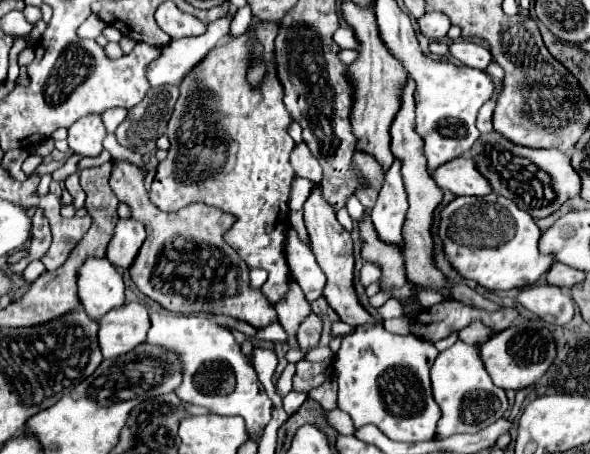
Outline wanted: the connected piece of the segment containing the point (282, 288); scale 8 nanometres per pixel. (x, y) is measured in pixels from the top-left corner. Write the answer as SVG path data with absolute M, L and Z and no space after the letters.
M247 33L229 39L227 43L219 45L185 77L181 83L181 95L175 103L173 117L167 127L167 135L171 141L169 155L165 161L159 163L155 181L151 185L149 197L161 211L179 211L189 203L207 203L211 207L219 207L231 213L237 221L233 227L223 235L223 241L231 245L237 255L247 263L249 269L265 269L269 273L265 285L261 287L267 301L275 307L282 297L289 291L289 265L285 259L285 243L289 231L289 189L295 177L293 167L289 163L289 153L293 151L295 143L285 133L285 127L293 121L289 111L281 101L281 83L277 81L275 67L267 63L267 77L261 87L253 89L247 79L247 65L251 65L251 49L247 47Z

